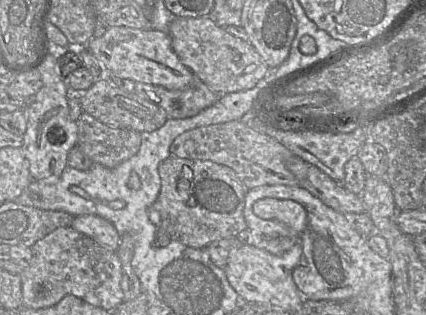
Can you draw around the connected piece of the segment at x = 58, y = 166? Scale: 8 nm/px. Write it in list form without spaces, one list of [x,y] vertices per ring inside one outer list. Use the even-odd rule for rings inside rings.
[[[46,52],[38,68],[42,87],[34,96],[34,101],[26,109],[27,127],[21,151],[29,162],[29,171],[33,180],[42,180],[51,176],[60,176],[67,167],[69,151],[77,146],[78,126],[70,117],[67,99],[67,85],[64,83],[59,67],[59,59]]]

